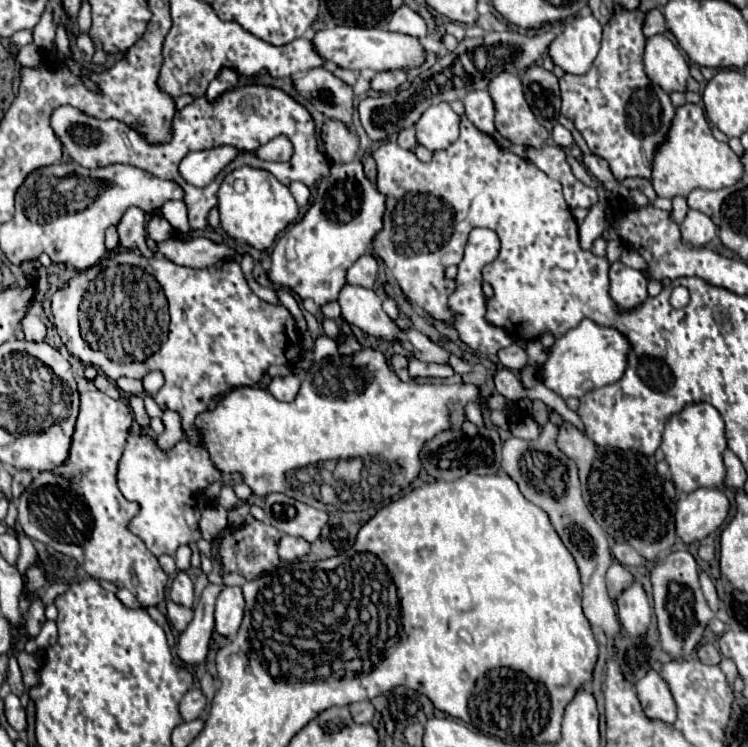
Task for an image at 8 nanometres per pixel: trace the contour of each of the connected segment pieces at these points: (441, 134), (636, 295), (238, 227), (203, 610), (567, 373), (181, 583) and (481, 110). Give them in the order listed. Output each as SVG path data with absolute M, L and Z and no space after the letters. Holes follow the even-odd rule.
M440 102L428 108L416 122L416 138L428 150L444 150L458 138L460 116L448 102Z
M614 262L610 268L610 296L622 310L630 310L648 298L646 276L622 262Z
M242 166L228 174L218 190L218 210L220 210L220 226L222 230L234 238L234 240L244 240L252 248L266 250L274 244L276 236L298 218L298 204L294 196L290 194L288 186L278 182L270 172L266 170L256 170L250 166ZM244 180L246 190L236 192L234 182Z
M208 584L194 608L194 618L180 634L176 644L176 656L186 666L198 666L206 660L210 634L214 630L214 602L222 590L222 584Z
M582 320L580 326L568 330L560 336L548 352L548 360L540 366L540 378L546 388L554 390L558 396L580 398L586 392L614 384L622 378L628 362L630 342L614 328L604 328L592 320Z
M178 572L172 586L170 586L170 596L168 596L174 604L184 604L188 608L192 608L194 602L194 584L188 578L186 572Z
M476 90L470 92L464 100L464 108L466 108L466 116L468 120L480 128L482 132L494 136L496 128L494 128L494 102L490 98L490 94L486 90Z

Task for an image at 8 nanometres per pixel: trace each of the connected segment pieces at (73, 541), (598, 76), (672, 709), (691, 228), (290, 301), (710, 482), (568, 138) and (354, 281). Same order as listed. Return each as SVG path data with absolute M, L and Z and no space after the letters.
M100 390L82 394L80 416L76 420L76 432L72 438L72 448L70 448L66 466L84 466L86 470L82 472L80 478L58 476L50 470L40 472L38 478L32 480L32 484L26 488L26 492L18 498L18 524L22 526L22 530L28 538L38 540L44 546L48 546L50 550L56 550L60 554L66 554L66 556L78 560L78 564L92 578L108 580L120 588L130 590L138 598L142 608L150 608L150 606L158 606L164 600L168 576L162 572L156 556L152 556L152 552L148 552L144 542L138 536L134 536L132 532L128 532L126 526L138 514L138 504L128 502L116 484L116 466L118 466L118 460L122 458L132 420L134 420L132 412L126 402L112 400L110 396L106 396Z
M616 12L610 22L604 26L602 36L602 48L592 64L592 68L584 76L564 74L560 78L560 94L562 94L562 114L570 118L576 126L576 130L586 140L592 154L604 158L610 164L610 170L616 180L624 178L646 178L650 180L652 174L652 158L656 150L664 144L668 136L668 128L672 124L672 118L676 114L676 108L670 102L670 96L656 84L652 84L644 72L644 44L646 38L642 34L644 24L644 12Z
M650 670L638 684L636 684L636 696L640 700L640 706L644 708L644 714L650 720L660 720L674 724L676 720L676 702L662 680L662 676L656 670Z
M688 210L684 222L680 224L680 232L682 232L684 242L688 242L692 246L704 246L716 236L718 230L706 214L702 214L698 210Z
M284 288L276 290L276 296L278 296L280 304L282 304L282 306L286 306L286 308L288 308L288 310L294 314L294 318L296 318L296 324L298 324L298 326L306 326L306 320L304 320L304 316L302 316L302 312L300 312L300 308L298 308L298 302L294 300L294 296L292 296L288 290L284 290Z
M690 404L680 414L674 414L662 436L662 452L670 464L670 474L678 490L694 492L696 488L718 488L724 484L726 468L722 454L726 450L724 420L710 404Z
M556 124L554 130L552 130L552 140L562 146L562 148L568 148L572 146L572 134L562 126L562 124Z
M370 254L360 256L346 274L346 282L352 286L362 286L362 288L372 288L374 280L376 280L376 272L378 272L378 264Z

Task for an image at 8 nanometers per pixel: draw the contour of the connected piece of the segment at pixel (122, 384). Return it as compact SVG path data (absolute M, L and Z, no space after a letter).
M123 376L116 381L116 384L127 395L139 395L144 392L141 380L132 380Z

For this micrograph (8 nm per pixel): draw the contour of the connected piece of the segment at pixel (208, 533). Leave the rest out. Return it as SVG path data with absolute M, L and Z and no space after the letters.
M212 504L210 508L206 508L200 518L202 538L212 542L226 528L226 516L228 516L228 512L220 504Z

